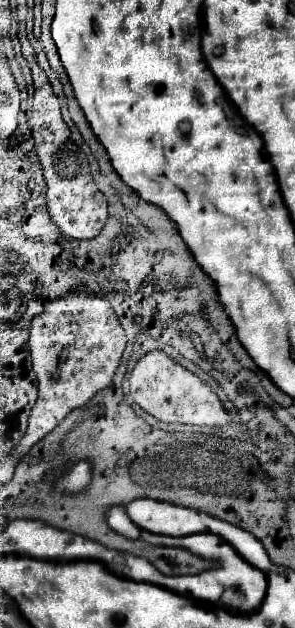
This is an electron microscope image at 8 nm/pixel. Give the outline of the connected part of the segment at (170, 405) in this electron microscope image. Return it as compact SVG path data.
M153 350L143 356L131 372L131 398L147 414L161 422L181 422L195 426L227 426L231 422L229 412L223 410L215 392L201 382L193 372L171 360L165 352Z

